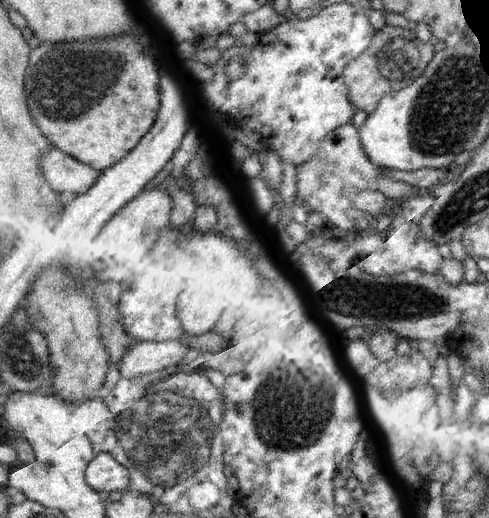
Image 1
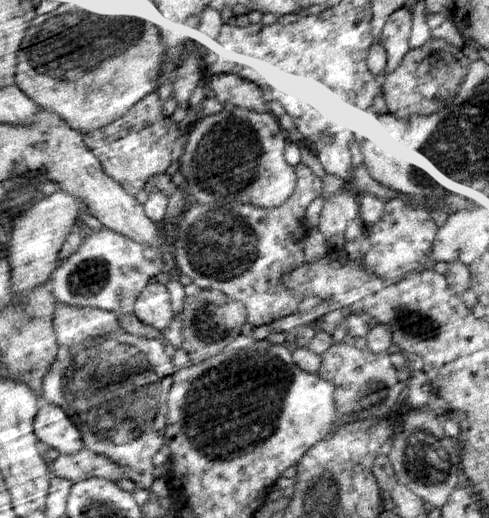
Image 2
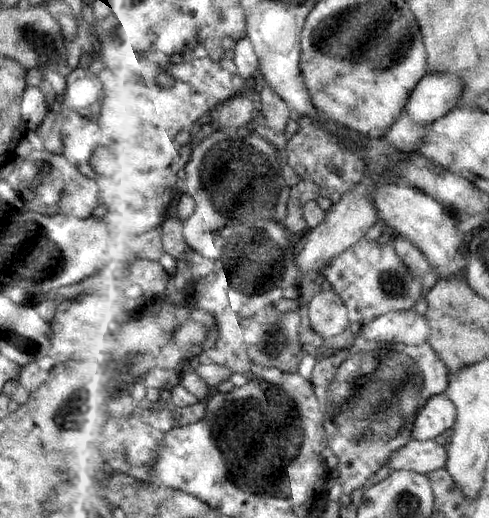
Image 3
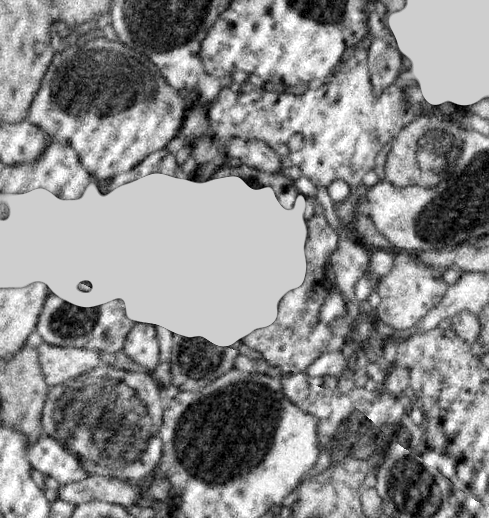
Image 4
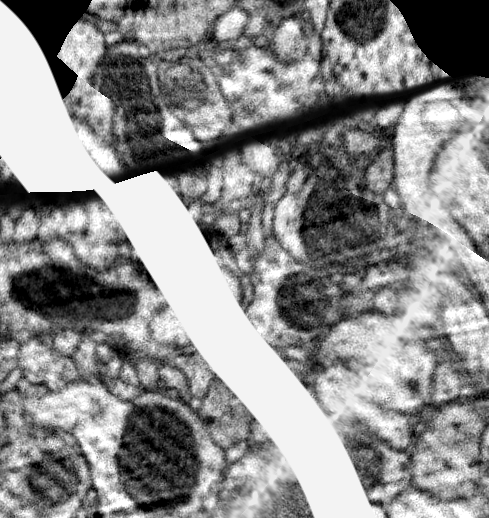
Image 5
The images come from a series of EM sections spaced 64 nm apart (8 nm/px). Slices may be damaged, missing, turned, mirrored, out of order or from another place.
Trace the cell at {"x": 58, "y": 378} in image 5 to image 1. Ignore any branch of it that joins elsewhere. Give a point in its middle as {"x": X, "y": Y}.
{"x": 408, "y": 371}

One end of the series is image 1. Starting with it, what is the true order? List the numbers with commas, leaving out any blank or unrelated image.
1, 5, 3, 2, 4

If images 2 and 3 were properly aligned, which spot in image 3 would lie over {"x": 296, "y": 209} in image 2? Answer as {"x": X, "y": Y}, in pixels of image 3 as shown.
{"x": 186, "y": 263}

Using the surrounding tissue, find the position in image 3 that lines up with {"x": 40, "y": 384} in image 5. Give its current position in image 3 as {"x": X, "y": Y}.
{"x": 124, "y": 462}

